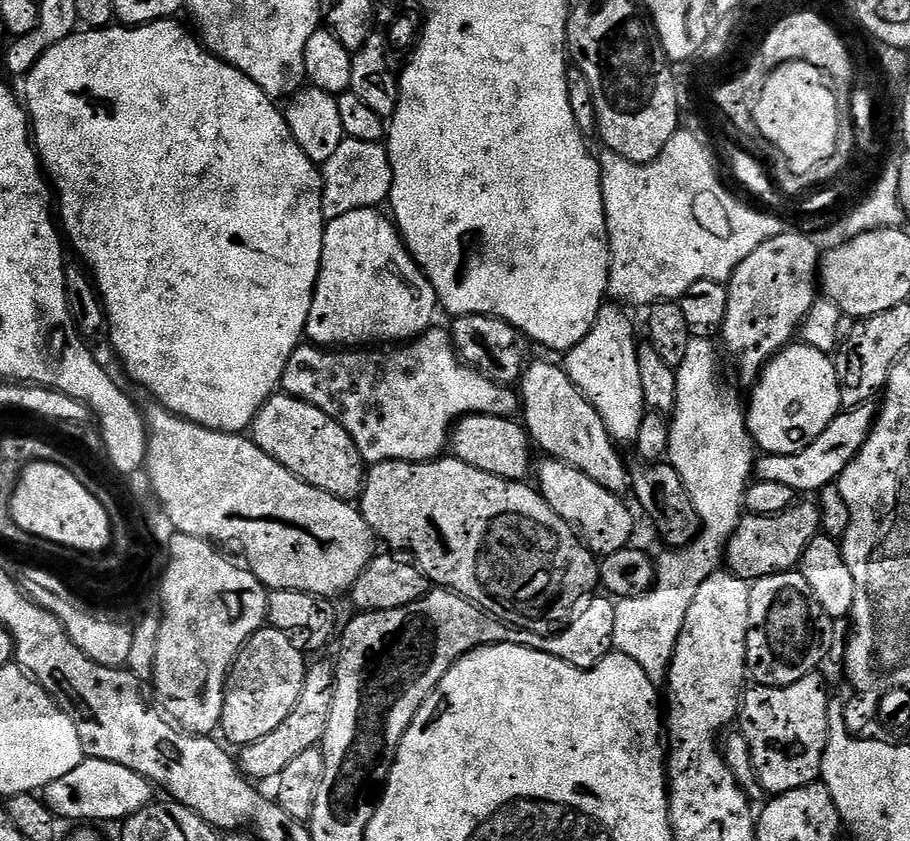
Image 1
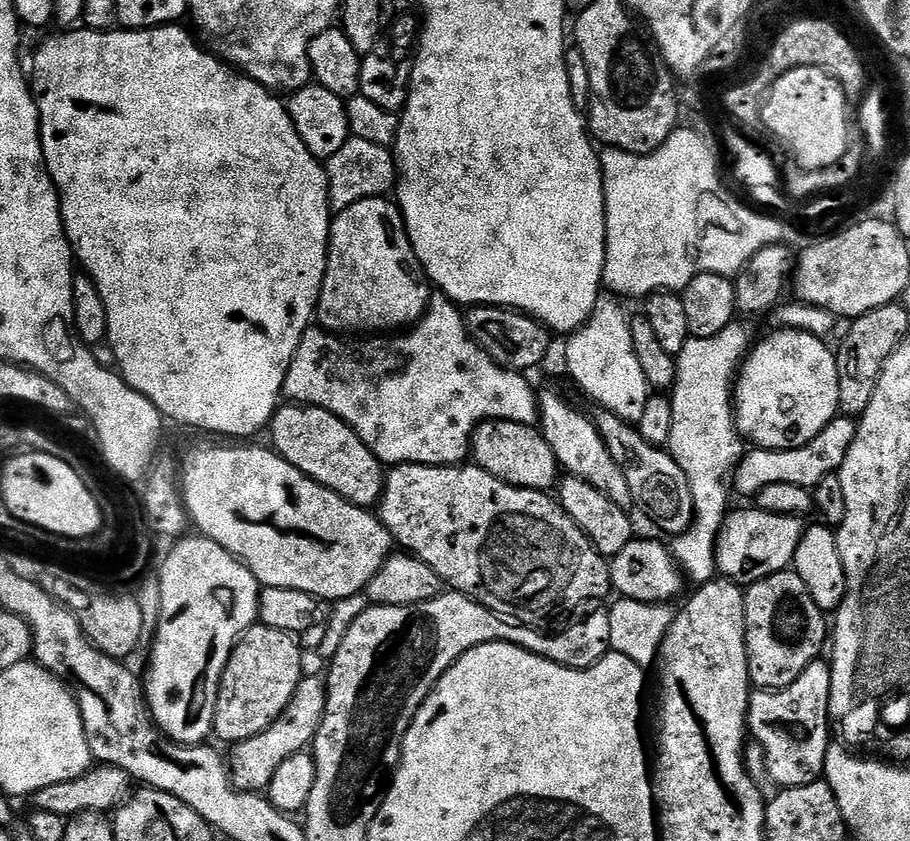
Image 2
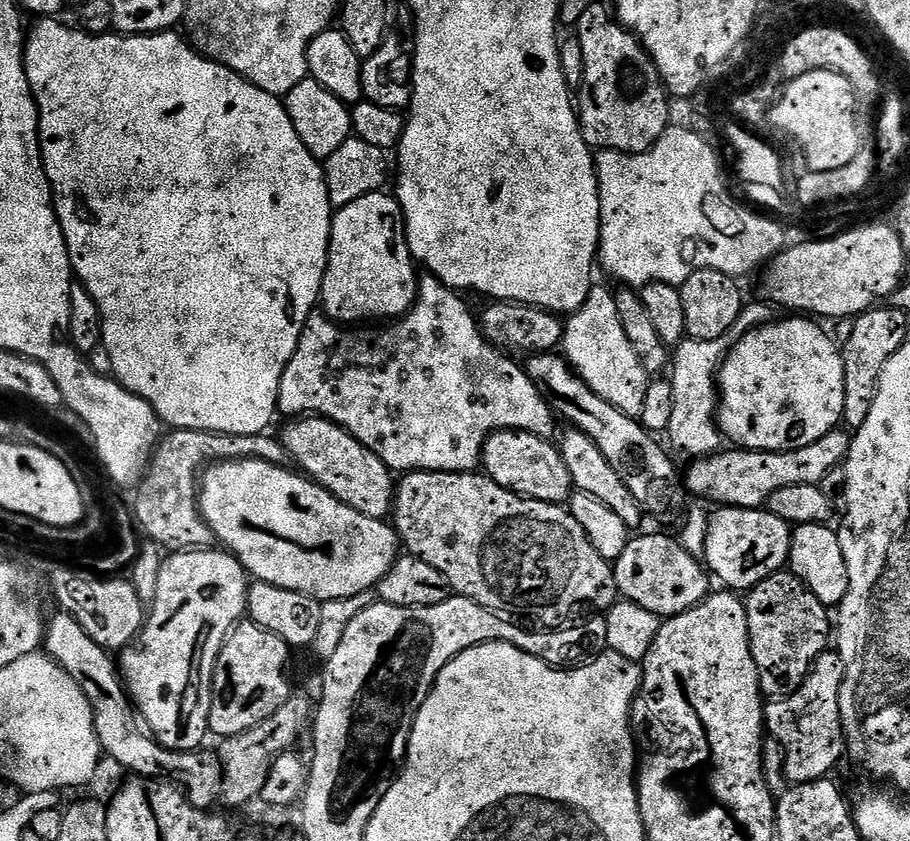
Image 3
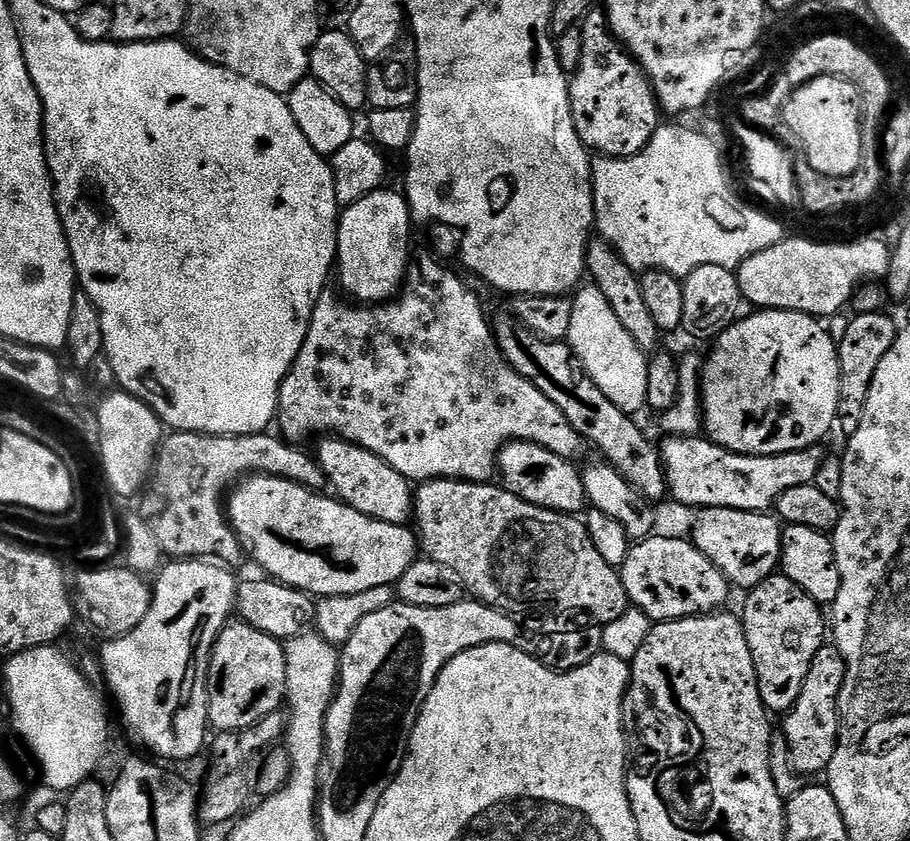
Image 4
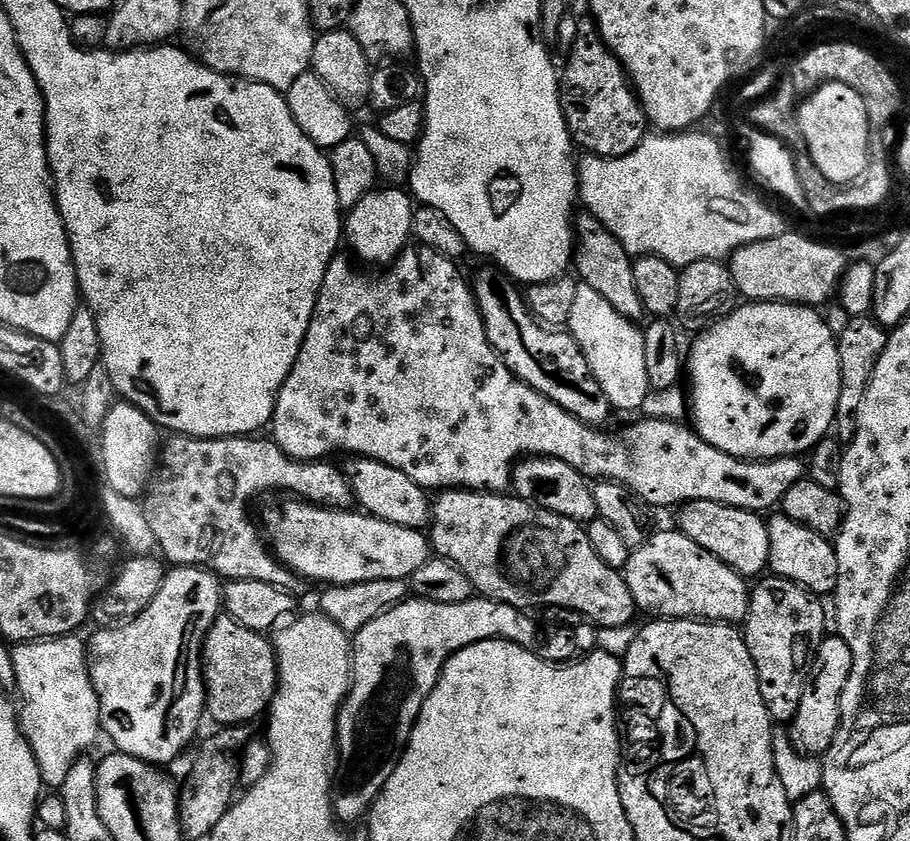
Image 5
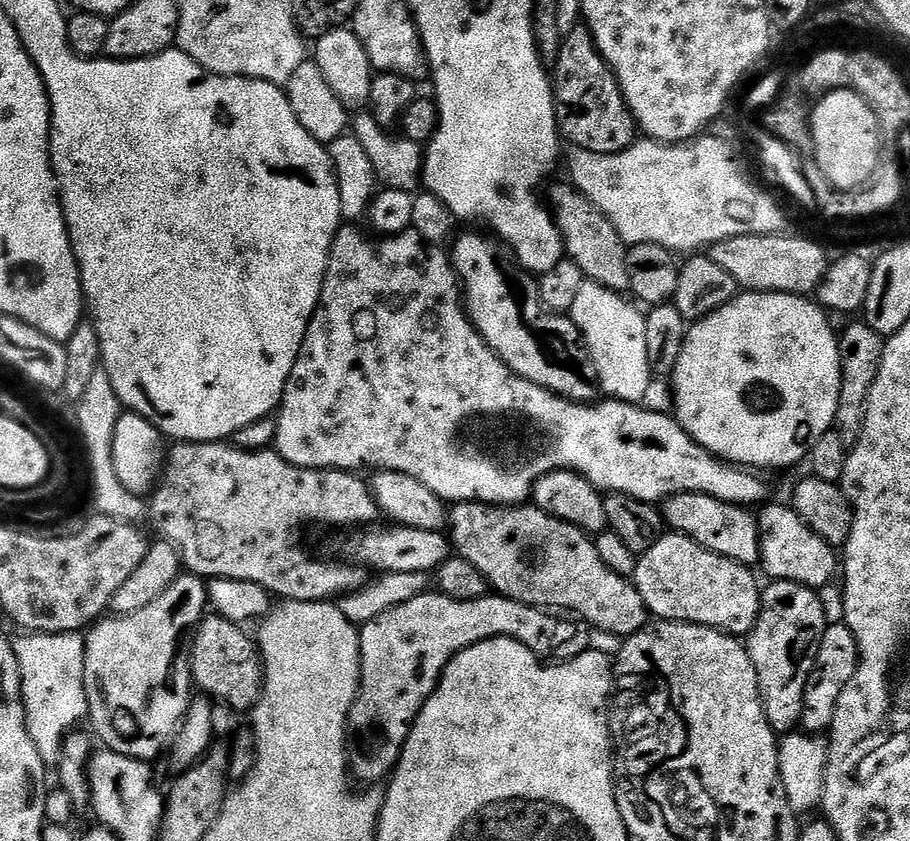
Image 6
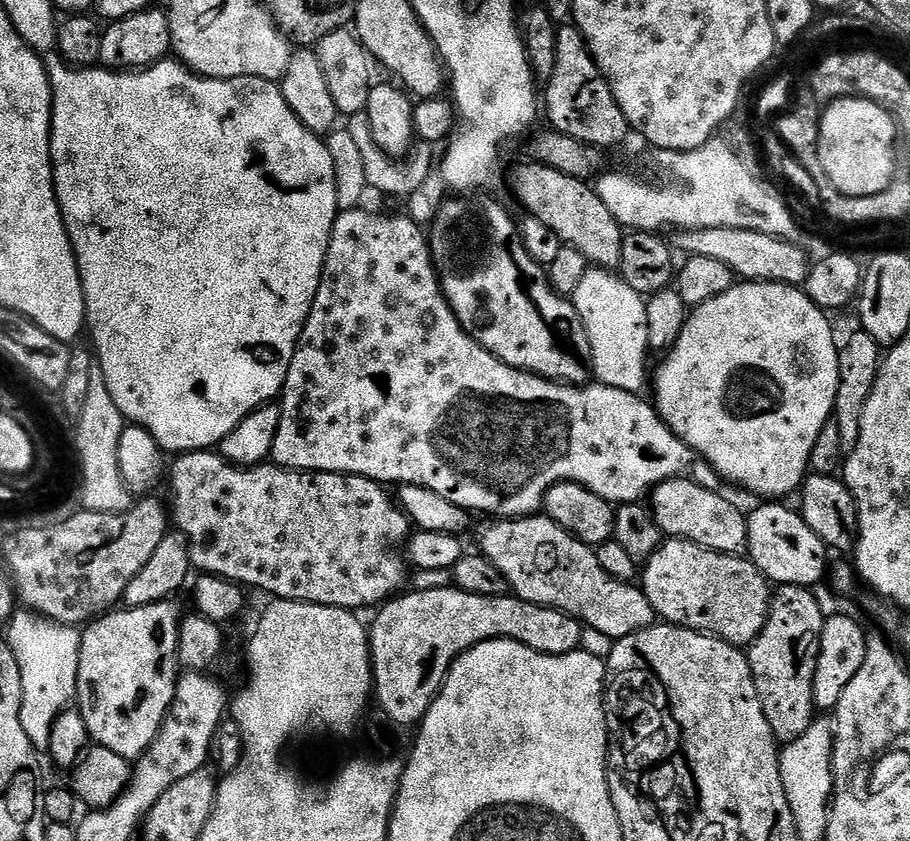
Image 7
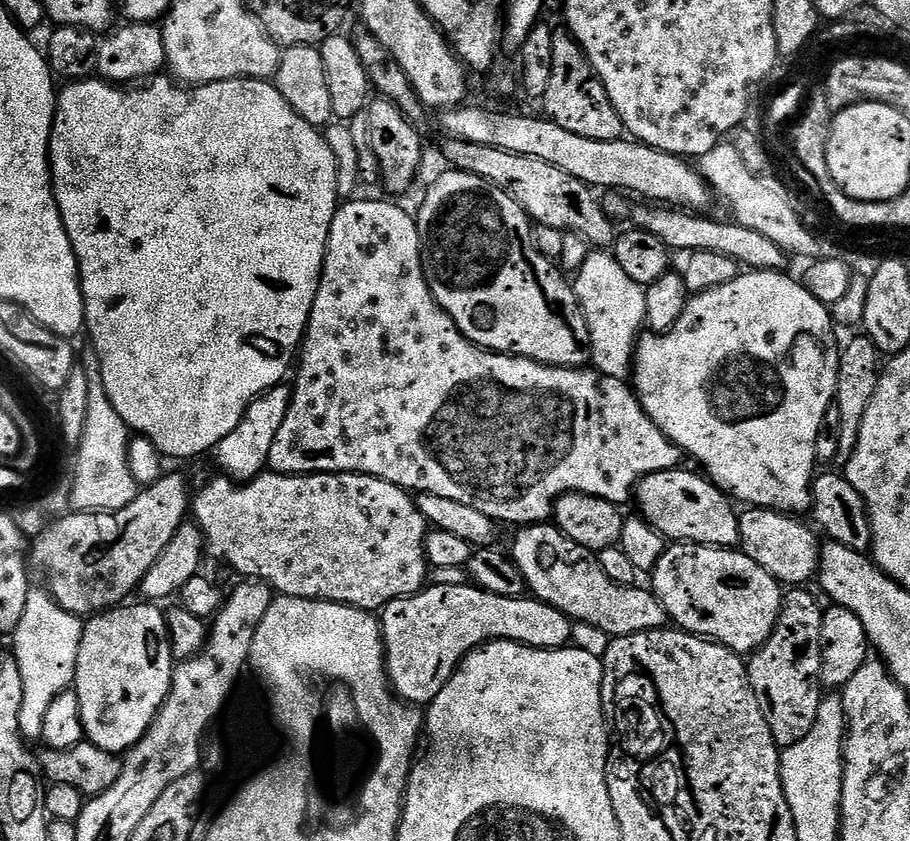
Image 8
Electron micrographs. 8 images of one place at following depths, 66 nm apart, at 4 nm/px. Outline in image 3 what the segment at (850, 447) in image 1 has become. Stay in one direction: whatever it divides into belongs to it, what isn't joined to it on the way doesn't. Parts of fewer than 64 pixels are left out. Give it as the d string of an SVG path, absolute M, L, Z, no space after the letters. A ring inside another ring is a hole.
M847 431L827 432L818 442L802 446L793 452L749 452L747 450L721 450L710 456L702 456L691 461L692 464L683 473L685 489L696 496L705 496L713 500L713 505L730 508L759 508L767 505L774 490L782 486L802 486L818 484L830 470L841 467L848 457L850 436Z

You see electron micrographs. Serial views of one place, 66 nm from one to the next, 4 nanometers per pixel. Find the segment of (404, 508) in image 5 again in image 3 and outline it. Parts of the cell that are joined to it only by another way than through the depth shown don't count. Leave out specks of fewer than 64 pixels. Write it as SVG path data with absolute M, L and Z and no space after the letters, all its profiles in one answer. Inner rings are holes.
M307 415L289 419L287 423L278 439L303 475L322 485L338 502L358 510L358 514L375 520L389 519L394 508L394 476L378 454L362 446L341 424L324 416Z

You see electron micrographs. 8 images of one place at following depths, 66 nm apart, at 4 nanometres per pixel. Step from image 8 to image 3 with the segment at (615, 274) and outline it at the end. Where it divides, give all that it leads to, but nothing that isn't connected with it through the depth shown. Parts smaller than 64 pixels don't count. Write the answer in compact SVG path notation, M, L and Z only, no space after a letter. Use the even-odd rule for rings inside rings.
M592 287L586 302L567 317L562 352L572 365L572 371L584 379L586 386L590 386L598 398L606 398L606 402L622 410L622 414L639 417L650 373L642 370L638 354L634 354L630 341L626 339L626 330L622 330L622 318L618 318L613 289Z

